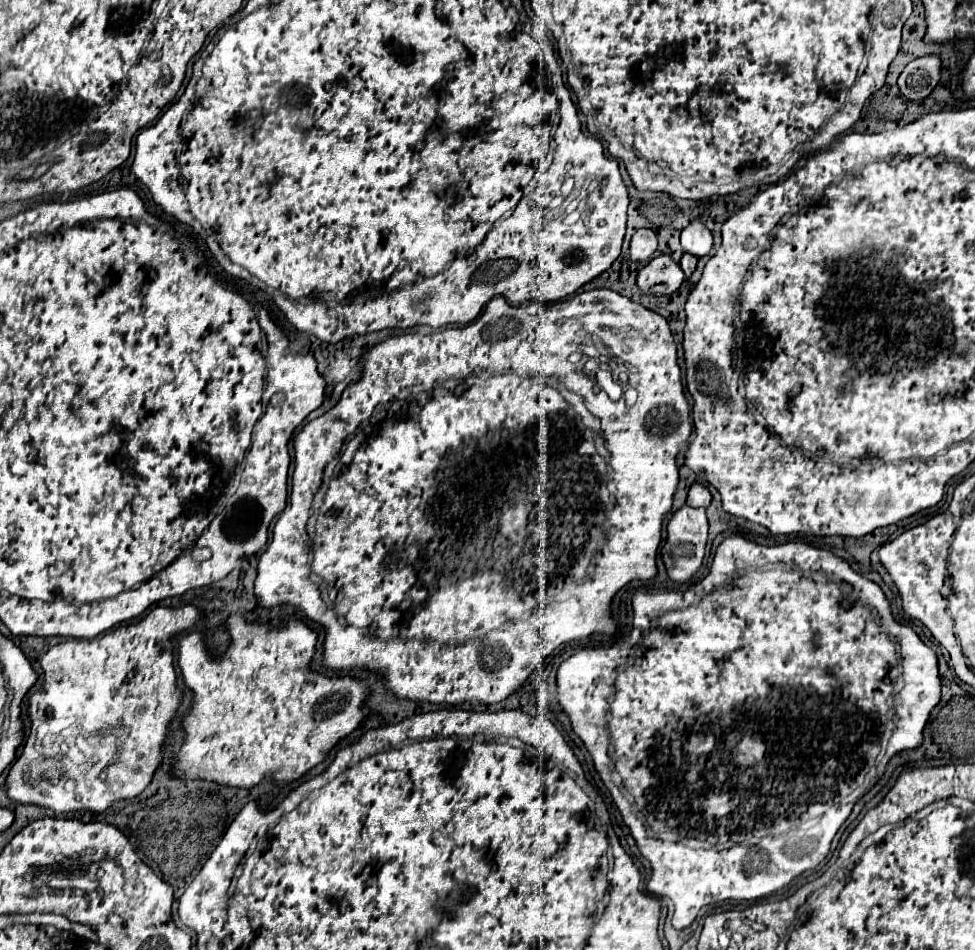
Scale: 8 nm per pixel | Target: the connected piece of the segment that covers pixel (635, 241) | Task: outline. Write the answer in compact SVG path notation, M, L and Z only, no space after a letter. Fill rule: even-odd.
M638 229L630 241L632 261L648 261L658 249L658 239L652 229Z

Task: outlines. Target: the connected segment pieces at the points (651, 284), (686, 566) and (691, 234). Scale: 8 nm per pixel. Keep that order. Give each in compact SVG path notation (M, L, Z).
M658 255L638 273L638 287L648 295L672 295L684 279L680 265L674 263L670 255Z
M684 505L672 515L668 523L668 537L666 537L666 543L660 547L660 553L668 569L668 577L674 583L688 583L696 575L704 559L706 541L708 541L708 519L706 519L704 509L694 509L694 507Z
M690 223L682 229L682 249L696 257L704 257L712 249L712 235L702 223Z

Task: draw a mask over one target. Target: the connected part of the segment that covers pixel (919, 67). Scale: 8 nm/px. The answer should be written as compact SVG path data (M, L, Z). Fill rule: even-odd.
M926 55L910 61L898 77L898 89L908 101L926 99L940 79L940 59Z

